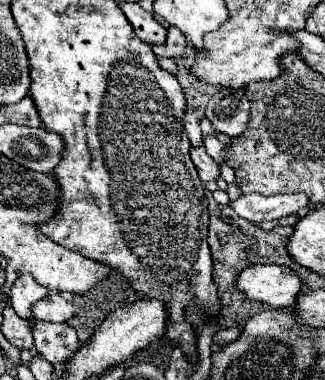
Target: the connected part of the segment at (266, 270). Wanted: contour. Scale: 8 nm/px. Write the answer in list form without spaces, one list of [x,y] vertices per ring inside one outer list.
[[[253,264],[241,270],[235,288],[249,300],[271,304],[273,308],[287,308],[295,304],[301,290],[301,278],[277,264]]]

